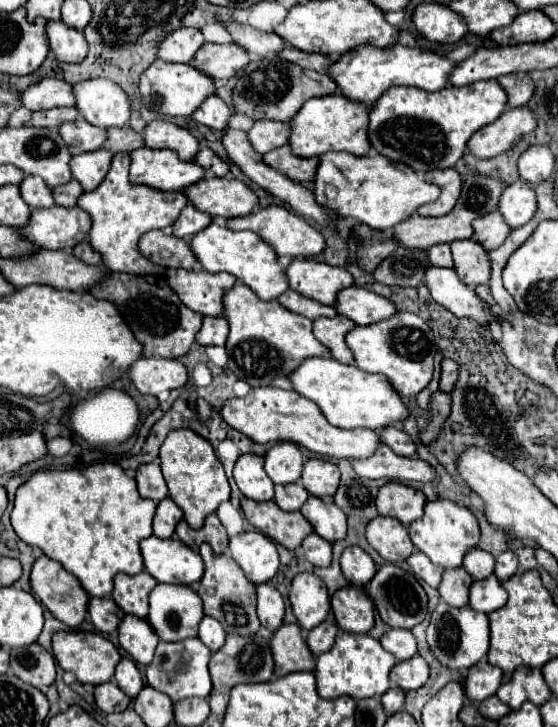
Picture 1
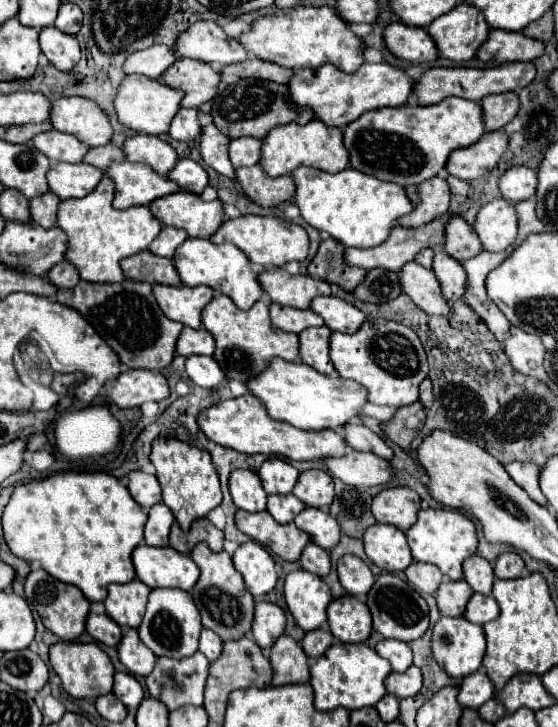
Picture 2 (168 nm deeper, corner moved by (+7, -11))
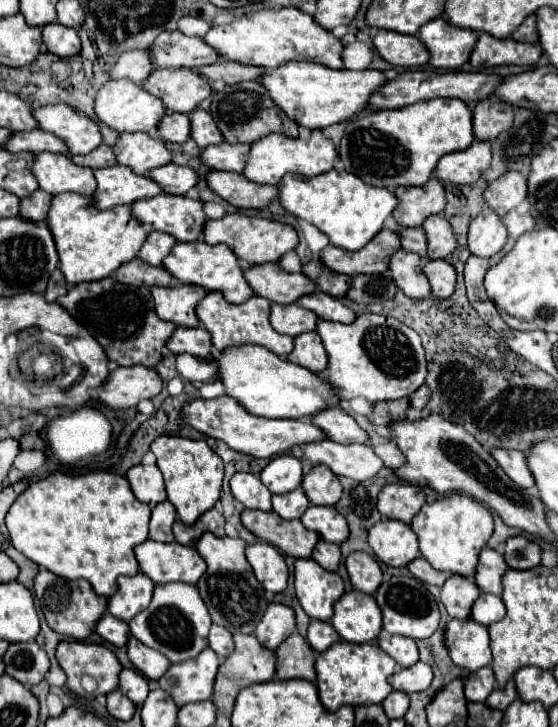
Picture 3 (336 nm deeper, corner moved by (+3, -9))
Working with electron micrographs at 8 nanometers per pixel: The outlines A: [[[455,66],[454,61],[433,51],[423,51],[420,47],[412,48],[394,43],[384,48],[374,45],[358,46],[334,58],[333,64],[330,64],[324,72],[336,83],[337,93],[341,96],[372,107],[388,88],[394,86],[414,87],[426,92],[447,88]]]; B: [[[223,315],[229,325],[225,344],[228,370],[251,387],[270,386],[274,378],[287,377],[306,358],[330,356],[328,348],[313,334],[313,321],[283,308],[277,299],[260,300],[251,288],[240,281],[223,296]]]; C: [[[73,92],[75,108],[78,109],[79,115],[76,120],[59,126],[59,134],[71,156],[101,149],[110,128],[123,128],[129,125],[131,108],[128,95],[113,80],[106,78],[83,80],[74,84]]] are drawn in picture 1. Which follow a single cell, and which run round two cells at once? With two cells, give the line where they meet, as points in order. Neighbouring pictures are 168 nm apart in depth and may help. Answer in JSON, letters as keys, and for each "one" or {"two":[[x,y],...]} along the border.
{"A":"one","B":"one","C":{"two":[[79,115],[93,123],[107,130]]}}

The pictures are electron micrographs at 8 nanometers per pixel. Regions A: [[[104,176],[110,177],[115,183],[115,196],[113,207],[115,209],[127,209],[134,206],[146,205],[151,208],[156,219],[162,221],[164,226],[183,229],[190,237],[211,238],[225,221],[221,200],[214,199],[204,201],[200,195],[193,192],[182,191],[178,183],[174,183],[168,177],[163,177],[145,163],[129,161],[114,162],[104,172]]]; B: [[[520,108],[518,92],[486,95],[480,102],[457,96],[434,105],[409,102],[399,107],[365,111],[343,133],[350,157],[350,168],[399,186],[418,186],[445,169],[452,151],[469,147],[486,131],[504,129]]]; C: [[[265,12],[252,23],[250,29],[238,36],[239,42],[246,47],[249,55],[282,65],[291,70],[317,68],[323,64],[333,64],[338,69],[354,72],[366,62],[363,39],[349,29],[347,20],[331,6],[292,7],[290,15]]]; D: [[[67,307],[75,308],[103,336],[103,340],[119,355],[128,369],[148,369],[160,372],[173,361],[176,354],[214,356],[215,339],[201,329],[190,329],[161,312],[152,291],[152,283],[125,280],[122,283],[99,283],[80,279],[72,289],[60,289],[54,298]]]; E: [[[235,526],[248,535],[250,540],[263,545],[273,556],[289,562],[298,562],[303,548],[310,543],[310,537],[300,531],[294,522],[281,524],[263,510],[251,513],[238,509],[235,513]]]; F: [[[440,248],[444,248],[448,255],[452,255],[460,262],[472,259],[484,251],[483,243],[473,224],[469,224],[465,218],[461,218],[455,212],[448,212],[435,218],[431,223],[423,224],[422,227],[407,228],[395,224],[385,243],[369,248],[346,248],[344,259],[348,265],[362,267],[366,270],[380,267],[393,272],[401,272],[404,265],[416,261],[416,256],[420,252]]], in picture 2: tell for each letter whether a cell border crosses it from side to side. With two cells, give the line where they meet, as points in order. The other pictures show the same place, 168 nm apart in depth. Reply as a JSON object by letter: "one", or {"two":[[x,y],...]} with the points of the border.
{"A":{"two":[[179,191],[156,198],[148,205]]},"B":{"two":[[480,102],[482,119],[486,129]]},"C":"one","D":{"two":[[184,326],[176,339],[176,353]]},"E":"one","F":{"two":[[457,216],[452,217],[445,225],[444,247]]}}

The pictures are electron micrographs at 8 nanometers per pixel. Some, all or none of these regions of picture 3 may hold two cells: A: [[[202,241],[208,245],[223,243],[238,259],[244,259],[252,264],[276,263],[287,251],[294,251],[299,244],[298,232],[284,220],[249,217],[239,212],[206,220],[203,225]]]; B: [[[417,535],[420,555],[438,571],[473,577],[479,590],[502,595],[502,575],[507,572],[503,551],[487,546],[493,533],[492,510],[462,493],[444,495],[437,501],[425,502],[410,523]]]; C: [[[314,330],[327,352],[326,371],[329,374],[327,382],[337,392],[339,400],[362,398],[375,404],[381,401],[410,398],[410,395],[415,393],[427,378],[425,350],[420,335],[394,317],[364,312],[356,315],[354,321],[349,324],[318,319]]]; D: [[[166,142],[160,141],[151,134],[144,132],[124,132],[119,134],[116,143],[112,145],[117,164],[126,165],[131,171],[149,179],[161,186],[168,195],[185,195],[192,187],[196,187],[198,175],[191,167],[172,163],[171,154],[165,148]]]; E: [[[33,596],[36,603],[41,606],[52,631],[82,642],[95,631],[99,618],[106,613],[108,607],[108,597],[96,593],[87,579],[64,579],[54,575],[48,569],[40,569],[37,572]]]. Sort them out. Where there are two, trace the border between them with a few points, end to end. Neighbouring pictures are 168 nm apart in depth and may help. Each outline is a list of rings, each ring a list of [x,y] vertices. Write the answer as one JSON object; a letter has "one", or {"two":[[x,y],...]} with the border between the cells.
{"A":"one","B":{"two":[[486,545],[478,554],[473,576]]},"C":"one","D":{"two":[[171,163],[167,162],[160,166],[154,166],[146,175]]},"E":"one"}

